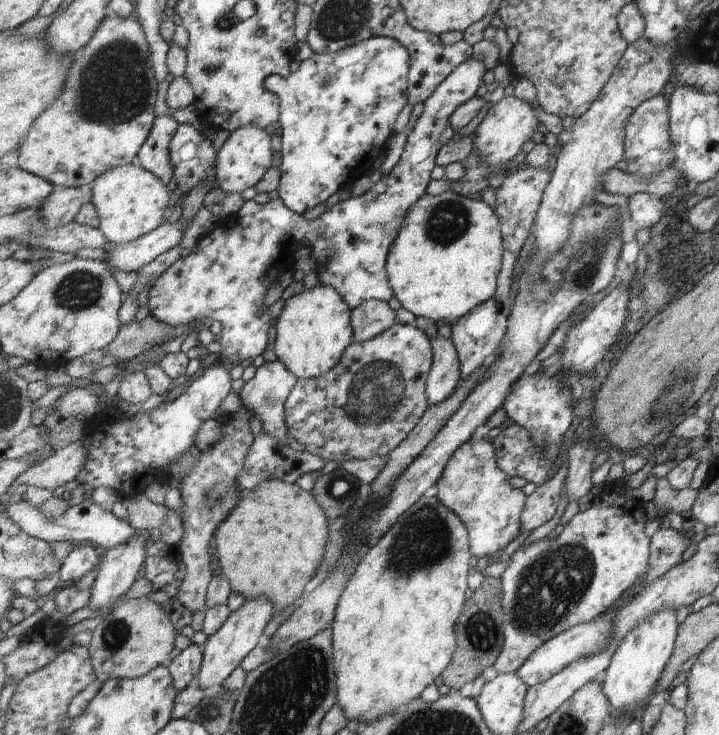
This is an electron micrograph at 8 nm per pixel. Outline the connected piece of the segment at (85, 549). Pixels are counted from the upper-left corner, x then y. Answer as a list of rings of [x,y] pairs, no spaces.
[[[91,546],[75,547],[62,562],[59,580],[77,584],[85,574],[91,572],[100,562],[101,556]]]

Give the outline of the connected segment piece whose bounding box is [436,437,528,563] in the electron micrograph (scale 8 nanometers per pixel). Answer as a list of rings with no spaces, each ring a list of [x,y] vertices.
[[[471,437],[467,443],[461,445],[453,453],[452,460],[444,468],[444,476],[436,484],[436,497],[448,506],[468,527],[470,534],[471,552],[481,563],[495,552],[507,548],[519,534],[523,531],[521,517],[525,510],[528,496],[523,490],[511,486],[511,477],[499,468],[497,464],[497,451],[493,439],[487,437],[473,440]]]

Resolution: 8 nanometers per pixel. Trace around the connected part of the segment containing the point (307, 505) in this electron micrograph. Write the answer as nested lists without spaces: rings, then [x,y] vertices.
[[[271,479],[251,492],[254,492],[253,496],[243,498],[216,530],[214,548],[221,574],[229,579],[232,589],[247,599],[267,597],[278,614],[303,594],[303,588],[311,582],[324,561],[330,535],[329,518],[312,491],[297,483]]]

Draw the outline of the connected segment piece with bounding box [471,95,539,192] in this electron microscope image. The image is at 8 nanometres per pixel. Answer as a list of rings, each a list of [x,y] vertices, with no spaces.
[[[515,95],[504,96],[495,103],[485,118],[473,131],[472,148],[482,154],[484,161],[490,166],[489,187],[492,191],[499,190],[506,179],[507,168],[512,168],[513,158],[521,152],[525,142],[533,138],[539,128],[539,117],[535,116],[535,109],[529,102],[525,102]]]

